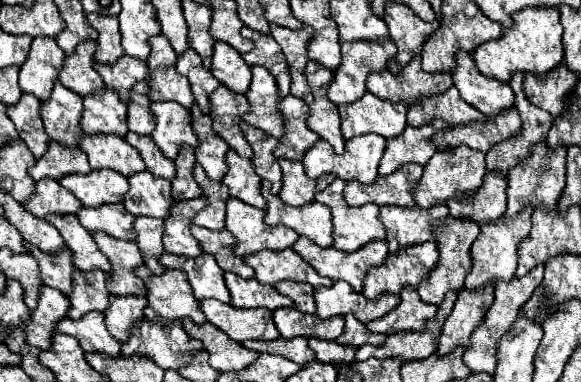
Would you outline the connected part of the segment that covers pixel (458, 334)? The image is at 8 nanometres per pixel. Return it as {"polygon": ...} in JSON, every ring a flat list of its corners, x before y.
{"polygon":[[488,287,488,291,480,291,480,295,472,295,470,291,460,291,452,313,442,325,442,335,436,355,446,357,458,347,468,349,470,337,474,329,482,325,484,315,488,313,492,301,494,301,494,287]]}

